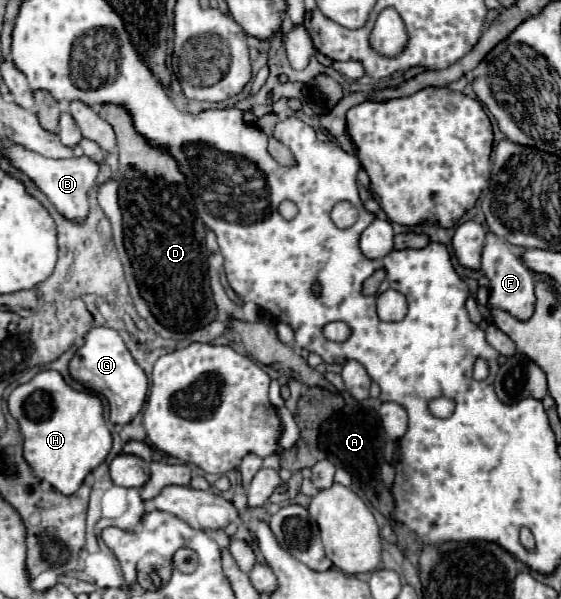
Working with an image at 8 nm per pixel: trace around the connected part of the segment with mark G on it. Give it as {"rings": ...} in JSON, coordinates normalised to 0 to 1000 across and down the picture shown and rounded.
{"rings":[[[166,546],[152,559],[148,576],[134,586],[134,593],[123,603],[123,623],[152,649],[176,656],[191,666],[198,683],[198,706],[223,710],[237,703],[258,676],[258,663],[266,649],[262,629],[255,616],[237,603],[216,559],[198,546]]]}

